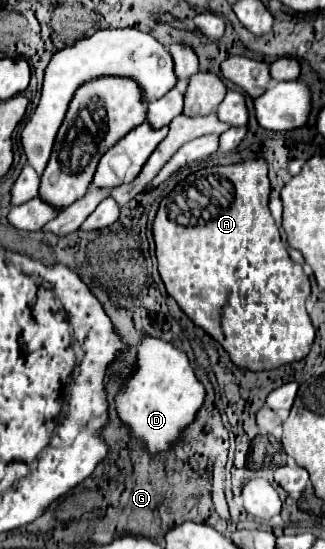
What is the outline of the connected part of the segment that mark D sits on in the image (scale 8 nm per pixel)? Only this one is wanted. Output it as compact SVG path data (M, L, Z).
M146 334L136 348L136 362L126 384L114 396L118 418L130 428L130 436L144 442L150 452L170 450L182 432L196 420L198 410L204 406L206 388L196 378L184 350L172 342Z

